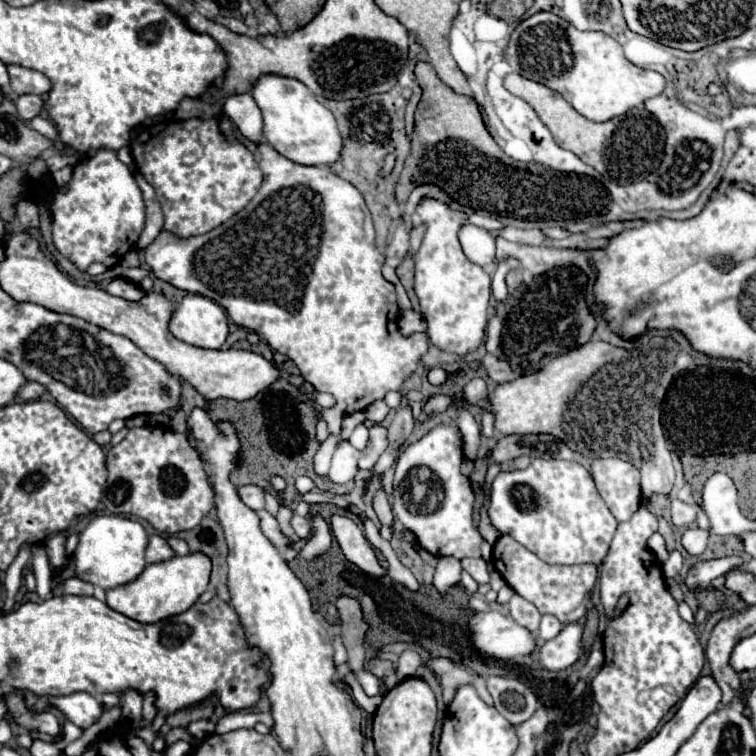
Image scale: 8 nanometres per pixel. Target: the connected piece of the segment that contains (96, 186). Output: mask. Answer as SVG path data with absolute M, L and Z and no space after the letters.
M98 149L96 155L80 161L74 167L72 181L56 191L50 177L40 179L40 191L50 191L50 211L54 219L52 235L56 249L68 257L80 271L86 271L94 261L114 267L132 249L144 229L146 205L142 191L116 151Z

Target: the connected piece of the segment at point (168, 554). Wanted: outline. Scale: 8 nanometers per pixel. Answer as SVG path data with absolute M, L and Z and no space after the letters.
M152 535L148 549L146 549L146 563L160 563L166 559L172 559L176 553L170 549L166 537L162 535Z

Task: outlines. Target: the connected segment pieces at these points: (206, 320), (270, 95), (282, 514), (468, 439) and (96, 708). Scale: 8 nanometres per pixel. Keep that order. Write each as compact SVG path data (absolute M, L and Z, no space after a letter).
M186 295L170 321L172 333L190 345L220 349L230 333L226 311L204 295Z
M264 75L252 89L262 115L266 141L286 159L300 165L332 165L340 159L342 135L330 109L318 103L316 95L300 81L276 75Z
M280 507L280 511L278 511L278 515L276 515L276 519L278 519L278 523L280 523L280 527L282 527L282 531L296 543L296 541L300 541L300 537L294 533L294 529L290 527L290 519L292 519L292 509L286 509L286 507Z
M460 407L460 415L456 419L456 425L462 433L464 455L466 455L468 461L474 461L478 447L480 447L480 425L474 421L474 417L464 407Z
M72 693L64 697L54 697L50 699L50 703L58 711L62 711L68 721L76 723L82 729L94 725L104 713L104 705L90 693Z

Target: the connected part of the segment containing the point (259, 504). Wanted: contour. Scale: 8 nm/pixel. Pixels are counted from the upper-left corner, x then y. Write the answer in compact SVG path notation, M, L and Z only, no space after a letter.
M244 485L244 487L238 487L240 489L240 497L242 501L254 509L254 511L260 511L264 509L264 489L258 487L258 485Z

